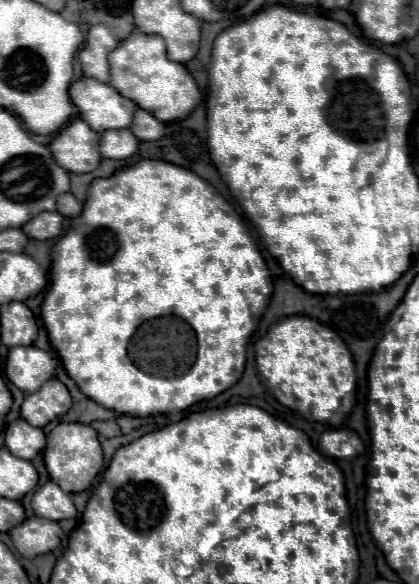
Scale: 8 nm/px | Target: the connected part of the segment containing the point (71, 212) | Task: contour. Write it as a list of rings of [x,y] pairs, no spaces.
[[[65,192],[57,198],[57,210],[63,214],[63,216],[79,216],[81,210],[83,210],[83,204],[71,194],[71,192]]]

